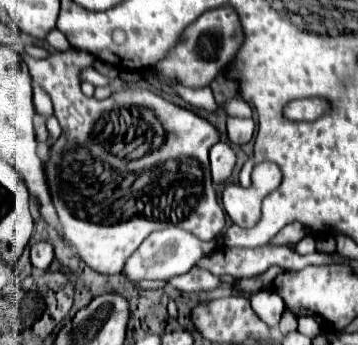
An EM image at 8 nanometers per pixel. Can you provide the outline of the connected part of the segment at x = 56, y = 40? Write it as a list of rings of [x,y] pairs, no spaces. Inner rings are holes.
[[[53,29],[53,33],[51,33],[49,37],[45,37],[45,41],[47,41],[53,49],[57,49],[57,51],[65,51],[65,49],[71,47],[69,41],[65,41],[65,35],[61,35],[57,29]]]

